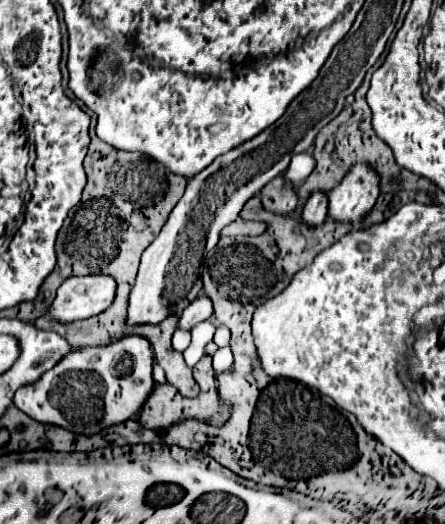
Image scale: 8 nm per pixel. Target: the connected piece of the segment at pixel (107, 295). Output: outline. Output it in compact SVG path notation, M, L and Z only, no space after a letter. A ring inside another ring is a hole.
M109 275L69 277L57 289L47 313L57 323L73 323L103 313L115 297L115 281Z

